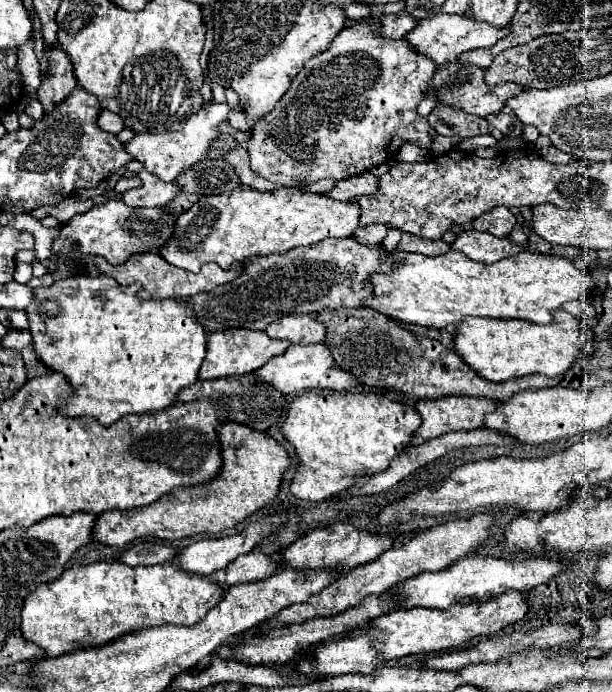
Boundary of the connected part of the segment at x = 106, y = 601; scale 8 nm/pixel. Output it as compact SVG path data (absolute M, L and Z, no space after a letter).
M98 561L84 567L68 567L62 577L52 583L38 585L26 599L22 607L22 637L30 643L36 643L46 651L48 657L58 657L82 647L104 645L124 633L154 627L154 625L194 625L206 617L206 611L212 609L222 595L222 587L212 583L204 575L188 575L174 565L150 565L150 567L128 567L120 561Z

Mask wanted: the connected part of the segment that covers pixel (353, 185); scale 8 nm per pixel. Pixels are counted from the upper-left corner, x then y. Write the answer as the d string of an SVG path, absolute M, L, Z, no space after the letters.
M366 171L364 175L354 175L350 179L340 181L328 195L334 197L334 199L346 201L346 199L352 199L352 197L356 199L360 195L372 195L374 191L380 191L378 177L372 175L370 171Z

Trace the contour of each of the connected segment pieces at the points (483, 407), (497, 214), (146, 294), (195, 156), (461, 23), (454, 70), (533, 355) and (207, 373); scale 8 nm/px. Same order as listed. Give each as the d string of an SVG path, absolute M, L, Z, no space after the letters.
M440 397L434 401L418 401L416 409L422 425L416 431L422 439L440 437L448 431L482 429L484 417L498 409L498 401L484 397Z
M494 207L486 215L478 217L472 225L476 231L490 231L496 237L508 237L516 225L516 217L508 207Z
M140 253L140 255L132 255L132 259L128 259L126 263L122 265L110 265L104 257L96 257L94 259L96 267L104 273L104 275L110 275L114 277L120 285L132 285L132 283L142 283L142 291L140 291L140 297L142 299L168 299L168 297L194 297L202 291L212 291L214 287L218 285L226 285L230 281L234 281L246 263L234 263L232 269L222 269L218 267L216 263L206 263L202 265L200 273L190 273L190 271L184 271L180 267L174 267L170 265L164 257L160 255L152 255L152 253Z
M212 101L208 105L204 105L198 113L190 115L188 121L184 123L182 131L166 131L166 133L136 133L128 143L128 153L134 155L134 159L138 159L146 171L158 175L162 181L174 181L182 171L186 171L188 167L192 167L194 163L202 161L204 157L208 157L208 153L212 151L212 145L216 139L220 139L222 131L220 125L228 121L232 107L224 101Z
M430 15L426 19L420 21L420 27L416 27L412 33L406 35L406 39L424 55L428 55L430 59L434 59L434 63L450 63L456 59L456 55L464 53L464 51L472 51L478 47L492 47L498 39L502 39L504 35L510 33L510 25L508 27L494 27L488 21L478 21L470 15Z
M456 61L450 63L446 69L436 71L436 79L432 79L430 87L436 87L440 91L438 103L448 103L448 105L460 107L466 113L472 113L472 115L478 115L478 117L488 117L492 113L504 111L506 101L510 97L518 95L520 91L524 91L524 87L518 85L518 83L500 83L500 85L488 87L484 83L484 69L472 67L472 65L458 65Z
M562 309L556 311L554 321L548 325L536 325L524 319L468 317L456 327L454 335L460 357L488 381L508 381L534 373L556 377L574 367L584 345L590 347L590 355L596 345L592 343L594 339L590 339L590 335L586 337L582 333L580 319Z
M228 329L228 331L214 331L208 333L208 353L200 367L200 379L216 379L216 377L234 377L244 375L260 369L272 357L286 351L290 341L286 339L272 339L266 331L252 331L252 329Z

